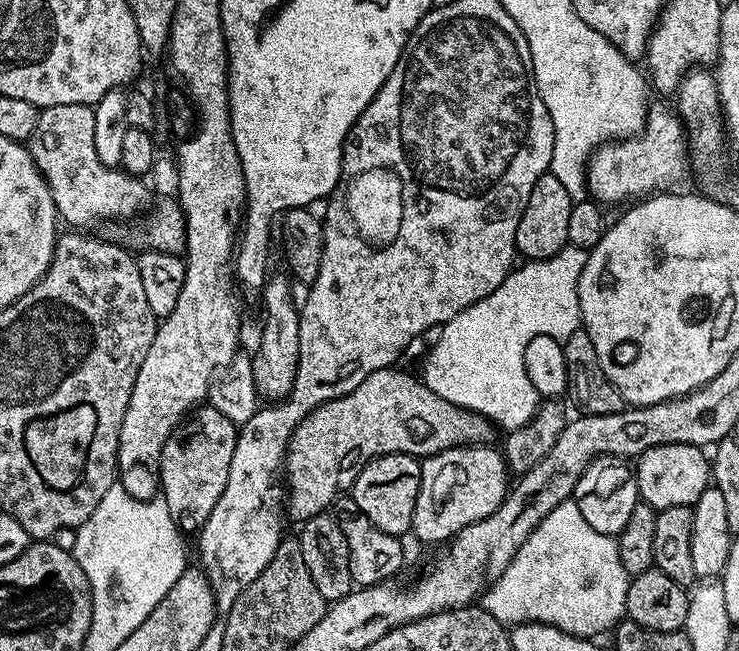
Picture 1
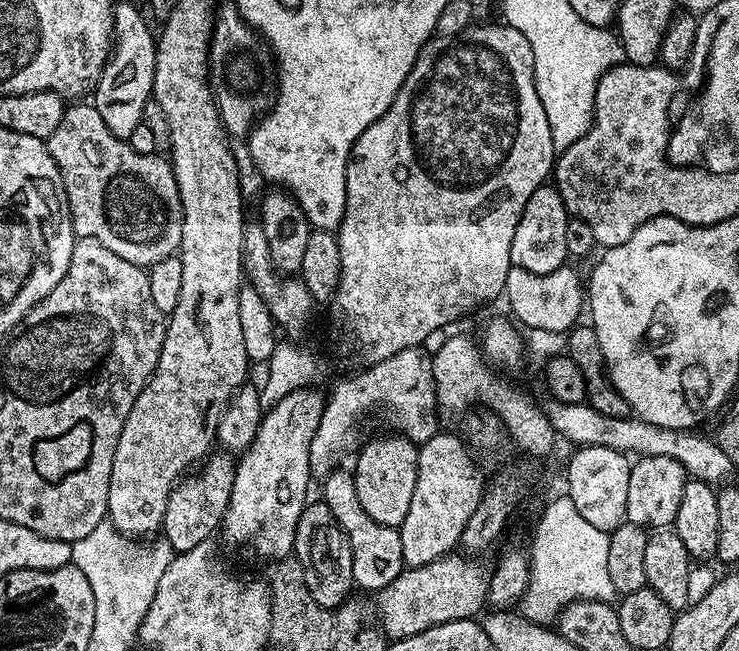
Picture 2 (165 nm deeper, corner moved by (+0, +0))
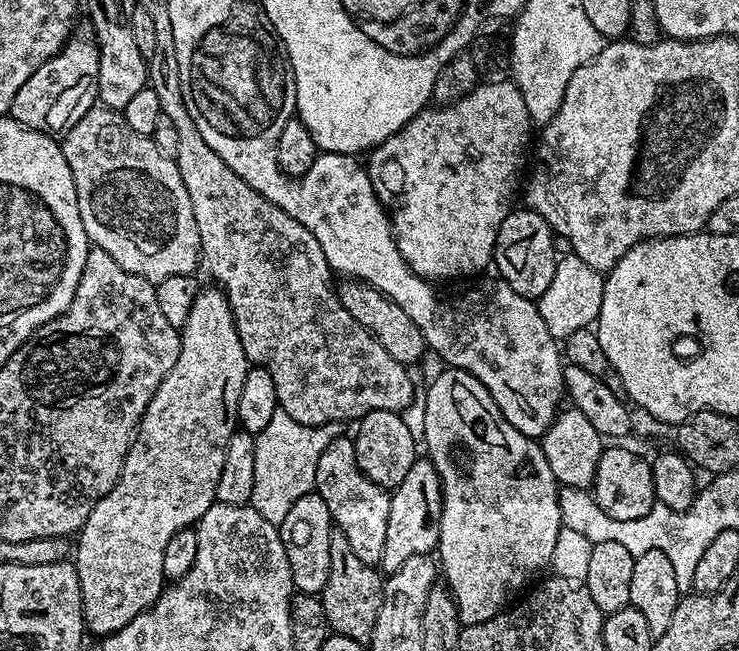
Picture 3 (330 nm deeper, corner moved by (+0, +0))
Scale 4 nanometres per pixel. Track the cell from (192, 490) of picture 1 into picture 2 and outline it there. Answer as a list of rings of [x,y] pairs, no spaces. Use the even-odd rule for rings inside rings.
[[[214,460],[205,463],[202,478],[194,478],[179,483],[167,500],[166,514],[163,516],[161,531],[172,548],[172,552],[180,555],[189,552],[198,543],[211,539],[212,532],[223,523],[227,512],[230,494],[233,490],[233,474],[235,463]]]

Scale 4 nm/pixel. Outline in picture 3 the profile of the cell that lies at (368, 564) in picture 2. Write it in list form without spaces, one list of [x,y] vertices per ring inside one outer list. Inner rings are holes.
[[[347,435],[340,436],[329,443],[329,448],[321,451],[317,459],[317,476],[314,490],[326,502],[326,510],[330,510],[333,525],[350,542],[350,550],[362,558],[362,562],[373,566],[379,565],[382,558],[382,550],[386,546],[386,522],[390,518],[391,495],[385,489],[379,488],[374,482],[370,482],[362,474],[356,457],[356,445]]]

